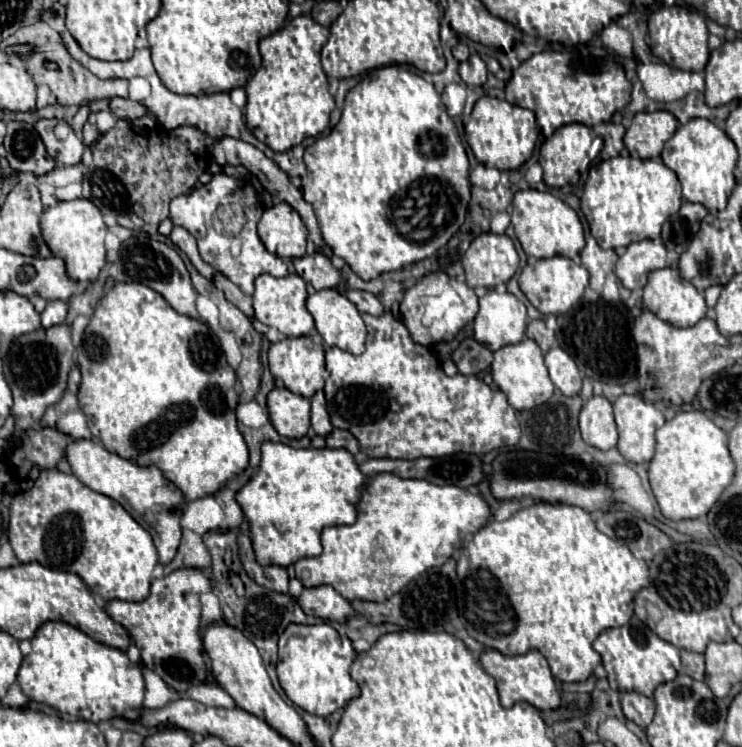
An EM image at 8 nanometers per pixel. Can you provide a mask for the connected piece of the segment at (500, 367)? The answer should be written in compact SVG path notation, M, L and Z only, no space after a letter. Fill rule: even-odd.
M524 338L520 344L508 344L494 352L492 378L494 378L496 386L508 396L508 402L516 410L528 410L528 408L540 406L540 404L548 402L554 392L554 384L544 366L544 354L540 352L540 346L528 338Z

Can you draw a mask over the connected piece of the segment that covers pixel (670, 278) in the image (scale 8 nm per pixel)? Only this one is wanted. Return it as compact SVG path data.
M660 268L648 276L648 284L644 286L642 304L650 312L656 312L656 316L660 316L662 320L674 326L680 326L680 328L688 328L706 316L704 296L692 284L688 284L676 268Z

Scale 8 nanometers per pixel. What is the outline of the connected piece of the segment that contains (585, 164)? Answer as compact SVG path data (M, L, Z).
M566 124L560 126L552 138L548 138L540 148L540 166L544 170L544 182L550 188L562 188L568 184L576 184L580 174L587 171L593 160L603 148L603 140L596 136L584 124Z

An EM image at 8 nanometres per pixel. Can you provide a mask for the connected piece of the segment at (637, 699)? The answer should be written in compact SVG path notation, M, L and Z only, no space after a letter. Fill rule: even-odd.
M622 692L620 694L620 702L622 702L622 710L624 716L632 722L636 722L640 728L646 728L652 718L654 718L654 700L638 694L638 692Z

